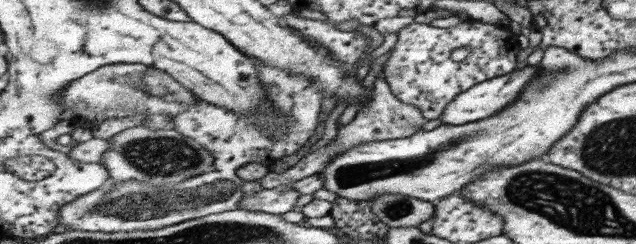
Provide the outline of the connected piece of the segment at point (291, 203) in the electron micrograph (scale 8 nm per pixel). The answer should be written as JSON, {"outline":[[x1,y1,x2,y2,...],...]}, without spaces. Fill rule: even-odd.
{"outline":[[295,182,290,185,281,185,275,189,265,189,261,193,255,193,253,197,242,195,239,204,241,208,251,211,261,211,280,215,281,213,289,213,295,209,295,205,299,203,301,192,295,188],[290,185,293,187,290,187]]}

